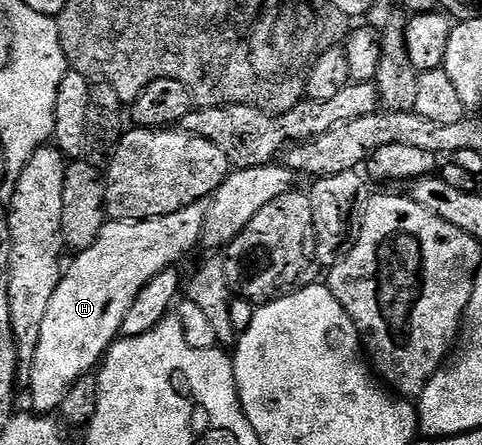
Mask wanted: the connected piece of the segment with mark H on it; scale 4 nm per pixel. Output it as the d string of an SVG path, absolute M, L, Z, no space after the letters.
M200 201L159 218L145 218L139 222L107 221L89 250L81 251L78 259L65 267L56 296L52 296L52 304L48 304L48 316L44 316L44 328L40 328L40 344L36 344L36 356L29 367L30 402L37 413L46 416L61 407L76 380L91 373L122 334L124 316L128 316L128 308L132 308L132 300L140 296L140 290L154 276L178 264L174 262L180 261L194 245L197 247L201 243L206 207L207 203Z

